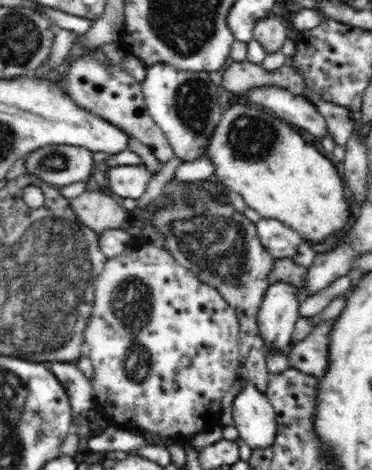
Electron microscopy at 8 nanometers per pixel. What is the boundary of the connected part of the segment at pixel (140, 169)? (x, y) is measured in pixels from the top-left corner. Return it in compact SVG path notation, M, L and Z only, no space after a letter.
M116 165L107 170L107 191L117 199L139 199L146 192L151 172L144 165Z

